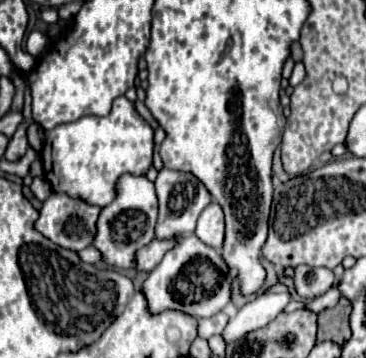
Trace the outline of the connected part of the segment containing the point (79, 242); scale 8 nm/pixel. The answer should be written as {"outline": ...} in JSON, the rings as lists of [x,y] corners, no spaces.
{"outline":[[[53,192],[41,206],[39,210],[39,218],[35,222],[35,230],[41,232],[45,238],[49,238],[51,242],[55,242],[57,246],[69,248],[69,250],[83,250],[87,246],[91,246],[93,236],[95,236],[95,222],[99,216],[101,208],[99,206],[91,206],[79,198],[71,198],[69,194],[57,194]]]}

